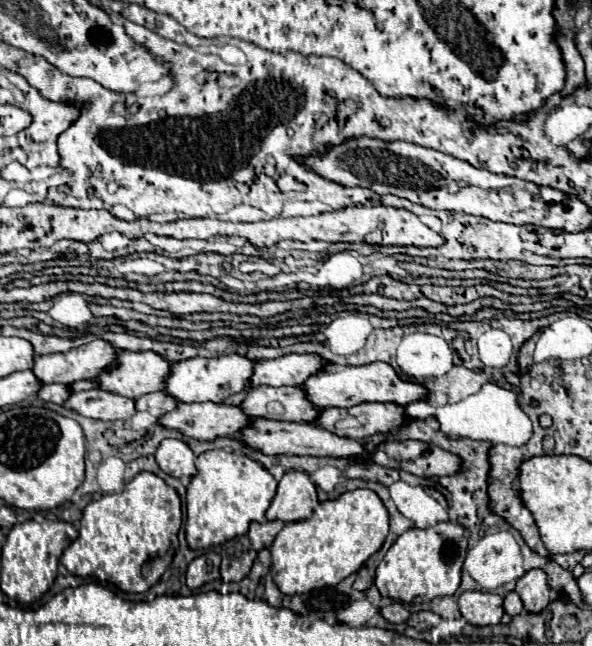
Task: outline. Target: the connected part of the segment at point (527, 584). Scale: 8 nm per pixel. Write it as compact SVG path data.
M528 570L518 582L516 592L524 602L524 608L528 612L540 612L550 602L550 586L546 582L544 570Z

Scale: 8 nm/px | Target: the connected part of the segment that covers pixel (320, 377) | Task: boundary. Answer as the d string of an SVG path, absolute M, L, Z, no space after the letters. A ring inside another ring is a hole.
M372 362L363 366L342 366L330 364L326 370L320 370L308 382L304 382L304 390L308 390L308 398L316 402L316 406L340 406L350 408L360 402L392 402L392 404L410 404L416 400L426 400L428 388L402 380L396 370L386 362Z

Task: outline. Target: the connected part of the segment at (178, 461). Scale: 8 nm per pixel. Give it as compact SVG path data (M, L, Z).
M166 438L160 442L156 450L156 462L162 468L162 472L180 478L180 476L194 476L194 452L188 448L186 442L182 440L170 440Z

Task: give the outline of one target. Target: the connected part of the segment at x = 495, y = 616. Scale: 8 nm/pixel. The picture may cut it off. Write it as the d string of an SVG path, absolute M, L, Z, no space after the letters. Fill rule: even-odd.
M464 592L458 598L458 606L462 616L474 626L490 626L500 624L504 616L504 598L492 592Z

